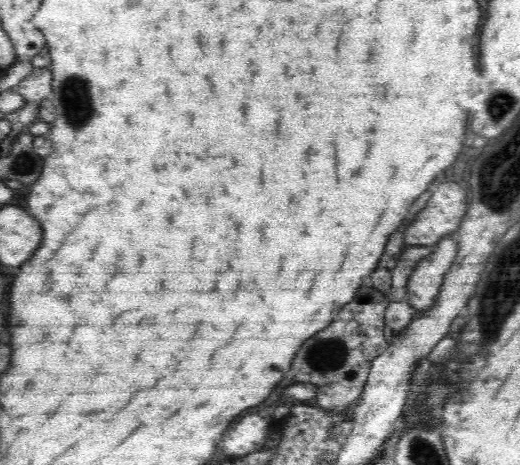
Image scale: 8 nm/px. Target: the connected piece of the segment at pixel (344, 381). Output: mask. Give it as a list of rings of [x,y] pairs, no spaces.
[[[368,277],[362,279],[362,288],[356,298],[338,312],[338,318],[326,330],[302,344],[290,368],[296,382],[313,384],[317,388],[316,396],[306,400],[306,404],[312,406],[314,402],[314,406],[328,413],[343,413],[352,407],[364,390],[372,361],[389,348],[385,310],[390,298],[372,288]]]

